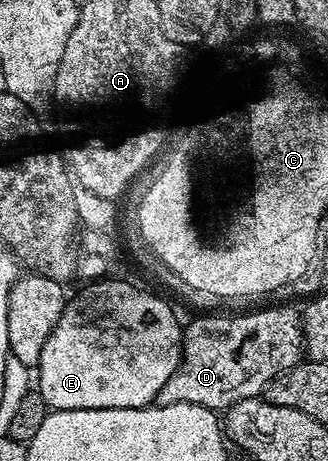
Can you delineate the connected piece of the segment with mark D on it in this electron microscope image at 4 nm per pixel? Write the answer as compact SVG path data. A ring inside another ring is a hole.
M262 306L257 310L247 310L243 316L195 315L198 317L190 325L187 323L182 333L182 361L178 363L176 374L168 378L164 390L160 390L157 403L195 404L225 410L241 400L261 397L281 372L287 372L304 360L304 337L299 313L280 307L284 306Z

